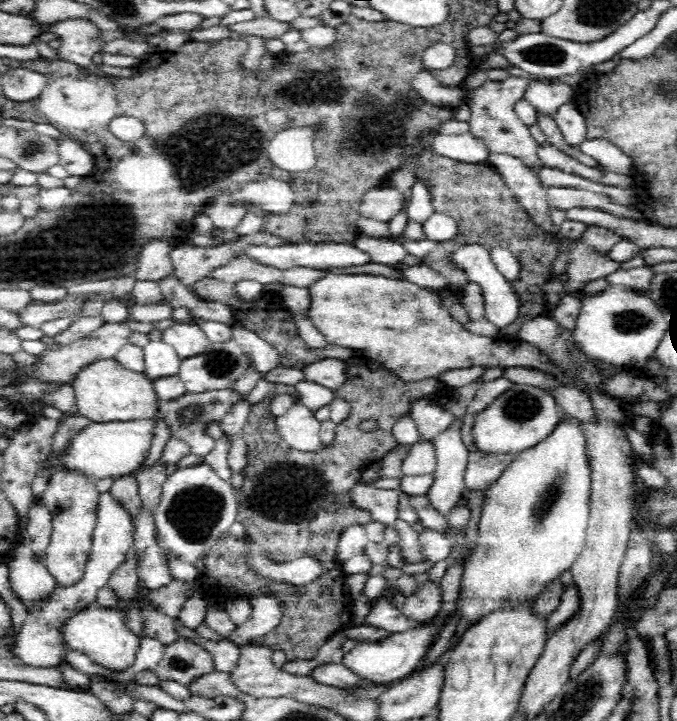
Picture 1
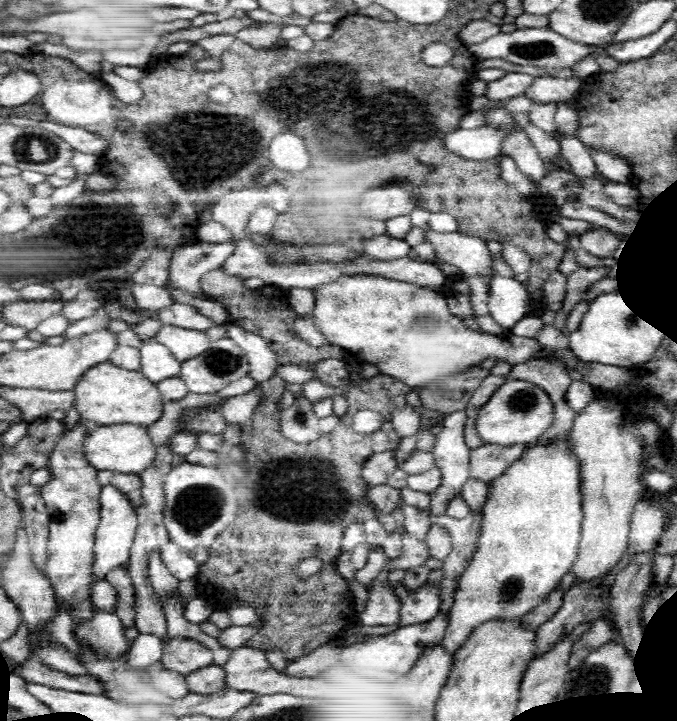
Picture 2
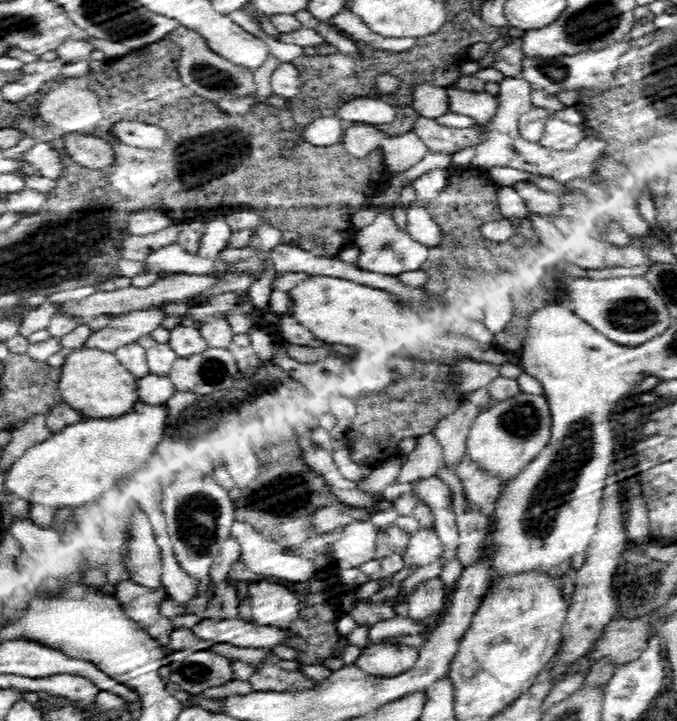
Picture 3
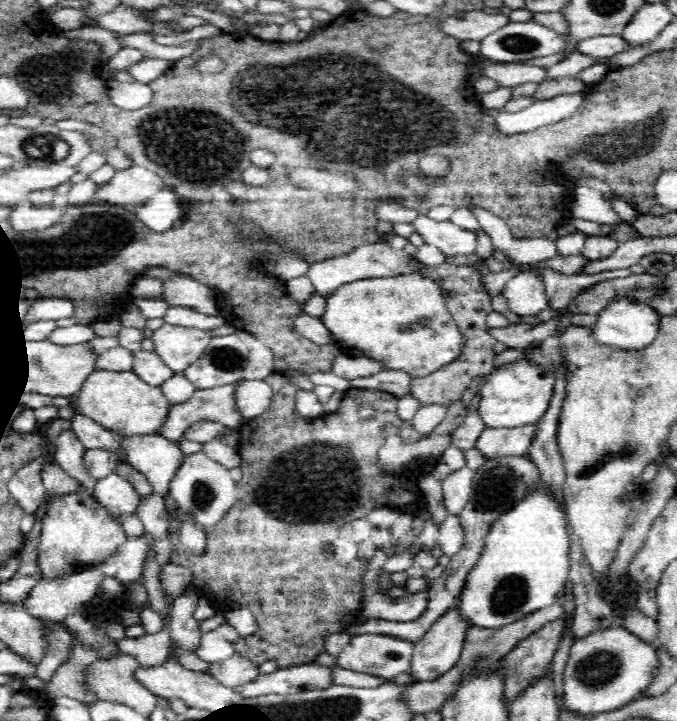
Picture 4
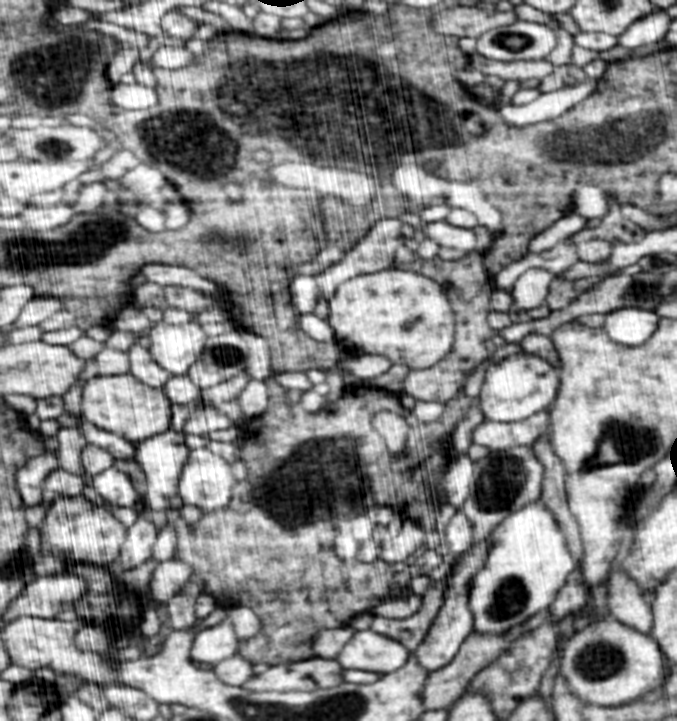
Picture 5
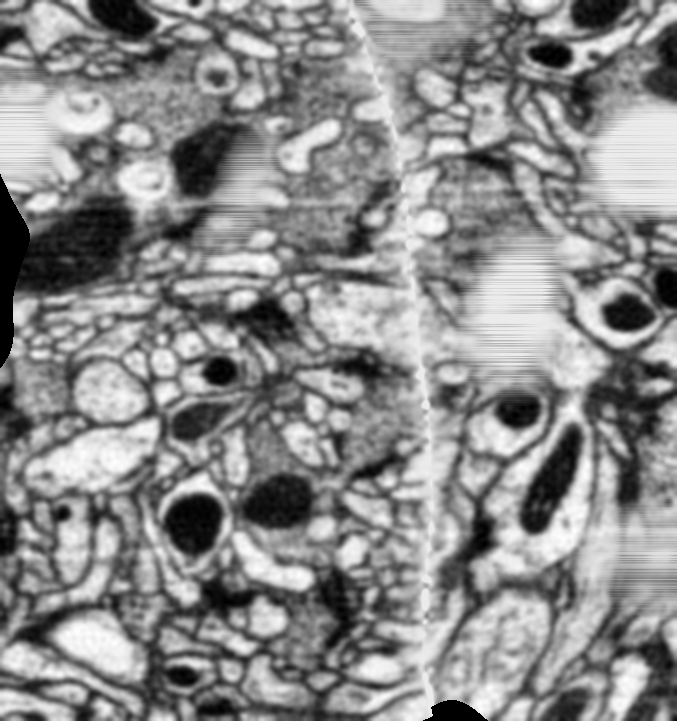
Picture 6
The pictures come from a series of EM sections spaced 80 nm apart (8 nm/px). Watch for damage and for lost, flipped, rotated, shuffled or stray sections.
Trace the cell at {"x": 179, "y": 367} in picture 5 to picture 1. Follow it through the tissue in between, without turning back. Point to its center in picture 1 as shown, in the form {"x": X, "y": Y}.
{"x": 187, "y": 341}

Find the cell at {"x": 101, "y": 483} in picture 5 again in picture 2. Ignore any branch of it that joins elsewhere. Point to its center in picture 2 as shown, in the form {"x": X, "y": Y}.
{"x": 119, "y": 524}

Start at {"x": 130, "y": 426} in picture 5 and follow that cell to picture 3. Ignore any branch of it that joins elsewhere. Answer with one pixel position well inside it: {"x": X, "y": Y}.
{"x": 97, "y": 384}

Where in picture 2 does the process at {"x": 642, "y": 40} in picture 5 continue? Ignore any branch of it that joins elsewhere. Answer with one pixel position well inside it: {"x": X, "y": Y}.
{"x": 650, "y": 17}

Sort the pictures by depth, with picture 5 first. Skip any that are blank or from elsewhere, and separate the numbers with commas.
5, 4, 2, 1, 6, 3

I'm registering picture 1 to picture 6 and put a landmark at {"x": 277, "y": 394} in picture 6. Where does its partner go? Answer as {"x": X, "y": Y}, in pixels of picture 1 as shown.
{"x": 276, "y": 388}

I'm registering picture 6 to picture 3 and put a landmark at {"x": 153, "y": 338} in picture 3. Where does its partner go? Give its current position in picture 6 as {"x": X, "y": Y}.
{"x": 160, "y": 341}

